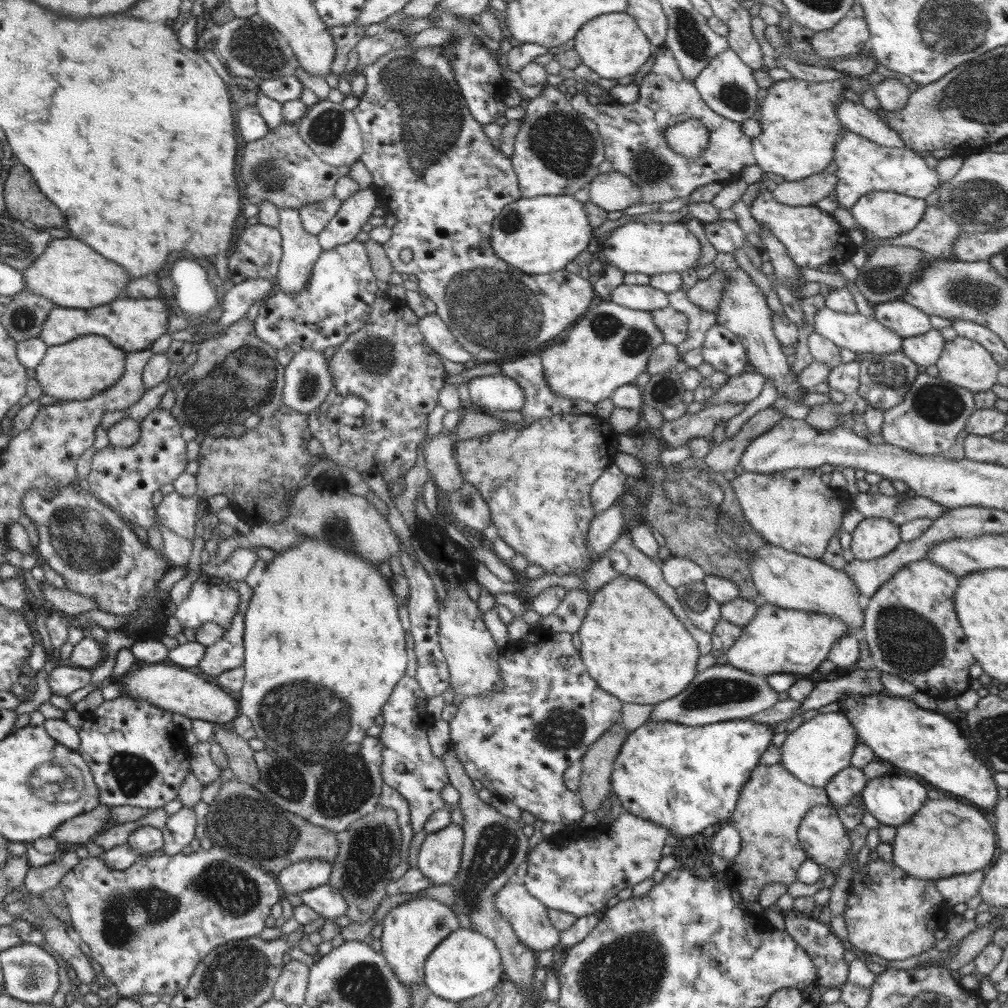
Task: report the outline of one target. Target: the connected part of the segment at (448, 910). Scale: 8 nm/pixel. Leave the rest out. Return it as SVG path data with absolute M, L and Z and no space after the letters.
M429 896L405 901L392 908L381 921L384 931L382 941L382 956L398 981L406 986L425 984L425 963L427 957L444 938L460 928L458 917L451 906L432 899Z

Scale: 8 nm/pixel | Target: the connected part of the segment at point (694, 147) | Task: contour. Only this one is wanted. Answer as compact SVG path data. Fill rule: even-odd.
M695 119L669 126L664 135L676 154L688 158L700 157L708 144L706 127Z

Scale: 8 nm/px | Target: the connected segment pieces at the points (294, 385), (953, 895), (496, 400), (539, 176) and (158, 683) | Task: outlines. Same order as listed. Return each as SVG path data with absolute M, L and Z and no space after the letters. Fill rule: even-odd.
M301 347L294 353L284 369L284 406L306 415L323 406L334 386L328 362L320 349Z
M982 871L952 875L935 881L938 892L943 896L947 906L954 907L960 902L966 902L979 892L984 880Z
M502 374L479 376L468 381L469 404L488 408L490 411L522 410L524 392L508 376Z
M549 84L534 100L528 100L526 115L521 121L519 132L515 137L514 152L510 158L520 184L522 198L573 195L581 188L587 188L592 179L600 172L599 166L604 160L604 142L602 142L602 136L600 136L596 124L573 110L566 91L561 87Z
M150 663L137 670L130 670L122 677L123 694L128 694L136 700L144 700L152 706L158 706L170 713L182 714L191 719L206 720L225 724L238 716L238 697L224 692L218 685L199 675L187 671L183 667Z

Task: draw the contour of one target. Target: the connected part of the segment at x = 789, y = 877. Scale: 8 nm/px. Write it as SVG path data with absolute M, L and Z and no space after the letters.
M759 764L752 769L748 782L742 787L736 809L729 818L729 824L741 836L741 849L724 871L729 886L740 892L742 900L758 902L760 891L770 882L789 885L797 881L796 871L809 859L800 846L797 830L806 812L814 806L830 806L825 788L798 780L780 764Z

